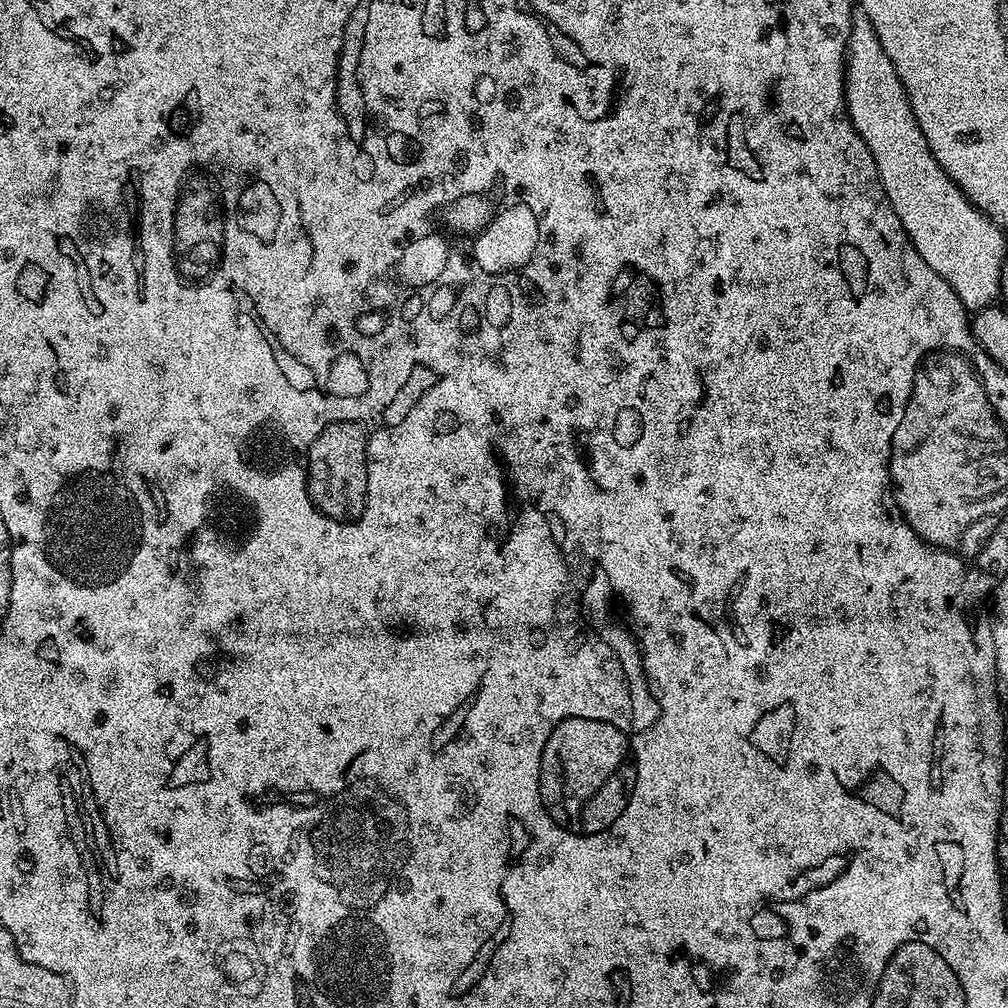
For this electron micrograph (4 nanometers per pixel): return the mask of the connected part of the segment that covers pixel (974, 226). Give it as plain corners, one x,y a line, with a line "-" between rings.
862,15
852,17
852,29
848,35
848,51
844,66
844,107
847,119
852,121
854,130
866,142
870,154
876,163
876,173
880,185
884,187
884,196
888,204
898,214
908,240
918,250
922,262
934,270
954,290
964,307
979,310
997,303
1000,296
1000,271
1006,263
1004,256
1005,229
980,212
966,198
951,178
938,166
934,154
926,146
926,138
910,110
910,102
890,58
882,50
874,34
871,22

